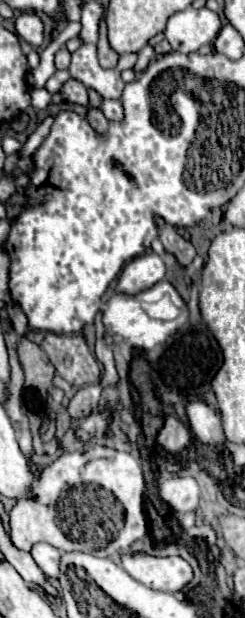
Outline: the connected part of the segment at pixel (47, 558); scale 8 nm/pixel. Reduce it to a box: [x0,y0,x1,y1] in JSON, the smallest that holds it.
[32,545,60,577]

